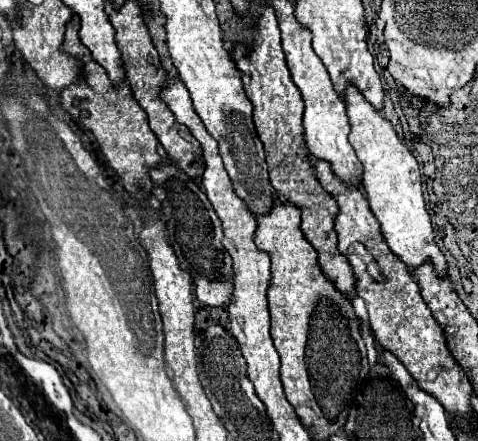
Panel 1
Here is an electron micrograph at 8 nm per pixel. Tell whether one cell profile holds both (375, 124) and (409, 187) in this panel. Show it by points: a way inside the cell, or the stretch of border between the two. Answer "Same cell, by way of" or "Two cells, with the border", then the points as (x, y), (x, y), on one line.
Same cell, by way of (388, 155)

